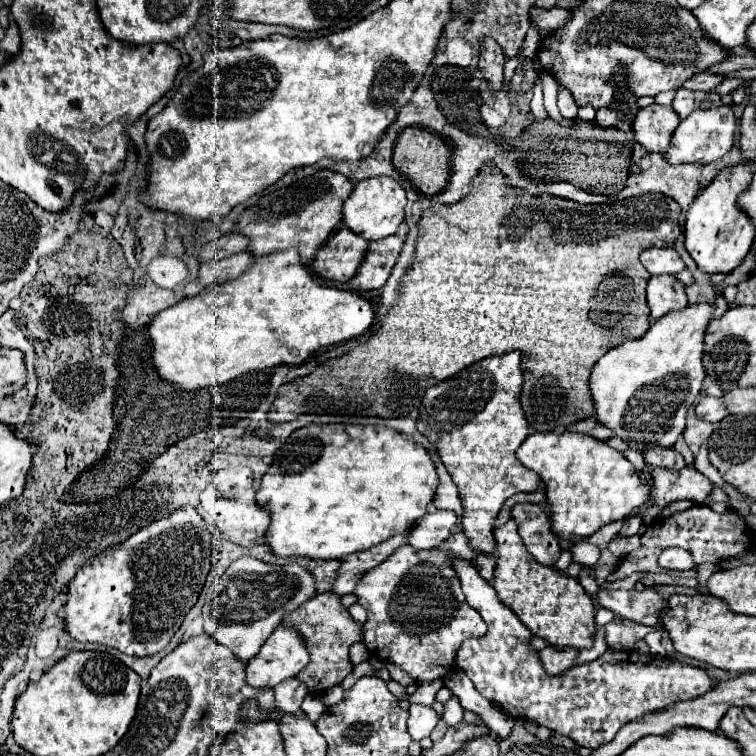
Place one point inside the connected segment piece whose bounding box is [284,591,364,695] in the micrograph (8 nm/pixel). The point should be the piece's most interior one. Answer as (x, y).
(328, 629)

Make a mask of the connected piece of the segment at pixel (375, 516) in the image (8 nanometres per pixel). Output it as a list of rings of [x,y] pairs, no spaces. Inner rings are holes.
[[[312,423],[312,425],[306,425],[304,429],[296,429],[292,433],[292,437],[288,437],[288,441],[276,451],[270,469],[262,477],[262,485],[256,493],[256,501],[272,513],[272,521],[266,531],[266,543],[270,545],[270,549],[276,555],[280,555],[280,557],[294,555],[294,557],[312,557],[312,559],[342,559],[350,553],[374,547],[382,541],[406,531],[408,527],[412,527],[422,515],[426,515],[426,507],[434,499],[436,487],[438,487],[438,473],[436,473],[436,465],[434,465],[430,453],[420,443],[406,439],[400,431],[388,429],[388,427],[372,427],[372,425],[340,425],[340,423],[314,425]]]

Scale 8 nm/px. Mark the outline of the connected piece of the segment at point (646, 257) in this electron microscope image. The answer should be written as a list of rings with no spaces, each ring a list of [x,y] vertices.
[[[650,247],[640,255],[642,265],[652,273],[652,275],[664,275],[664,273],[680,273],[682,269],[686,269],[684,261],[680,259],[678,251],[674,247]]]

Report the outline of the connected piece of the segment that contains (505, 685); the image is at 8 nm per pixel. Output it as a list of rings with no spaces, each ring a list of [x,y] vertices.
[[[454,559],[454,565],[468,605],[472,605],[488,625],[484,637],[460,645],[456,665],[470,677],[480,695],[498,703],[498,707],[512,717],[530,719],[554,733],[574,739],[582,747],[598,749],[612,741],[628,721],[678,701],[696,699],[712,689],[712,679],[704,669],[666,657],[614,649],[608,649],[592,663],[574,665],[558,677],[550,677],[550,673],[544,673],[544,665],[540,665],[538,651],[530,645],[530,629],[496,597],[492,585],[480,577],[472,563]]]

